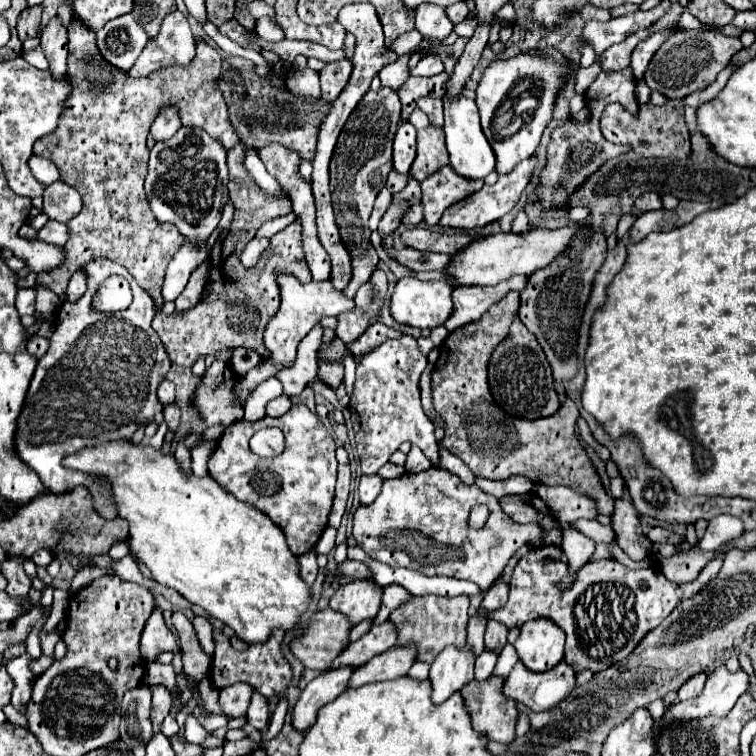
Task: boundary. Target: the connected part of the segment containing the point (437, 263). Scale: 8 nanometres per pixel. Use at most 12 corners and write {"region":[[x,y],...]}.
{"region":[[410,247],[390,251],[412,271],[444,269],[452,255]]}

